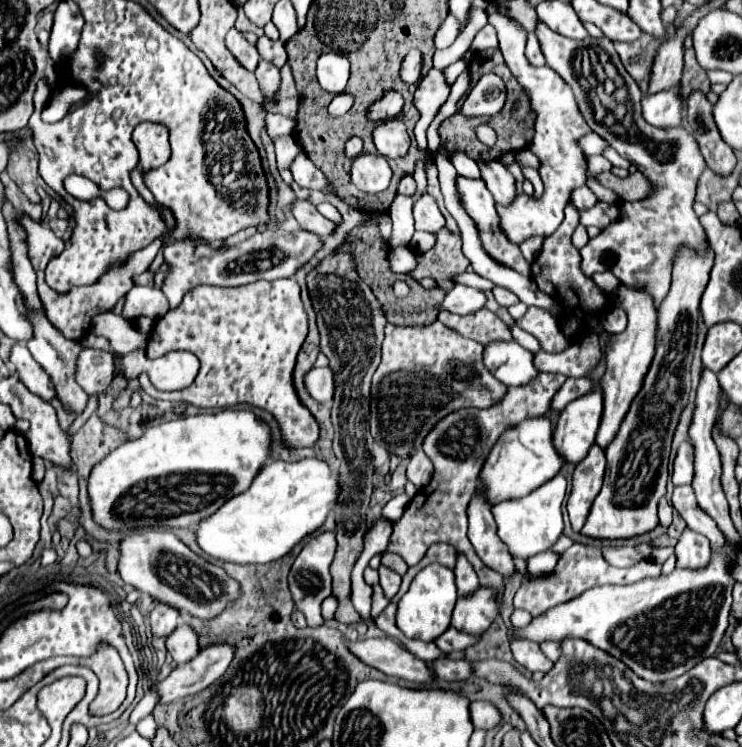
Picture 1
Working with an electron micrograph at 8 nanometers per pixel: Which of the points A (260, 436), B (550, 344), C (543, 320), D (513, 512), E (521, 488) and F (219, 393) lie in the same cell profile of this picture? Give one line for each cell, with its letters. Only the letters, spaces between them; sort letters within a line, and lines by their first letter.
A
B C
D
E
F

